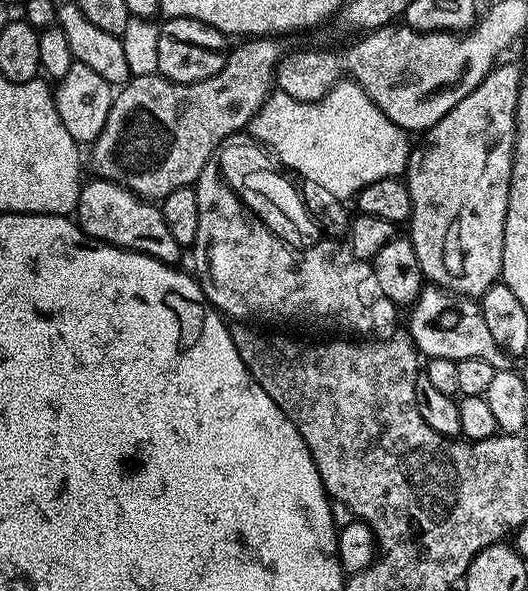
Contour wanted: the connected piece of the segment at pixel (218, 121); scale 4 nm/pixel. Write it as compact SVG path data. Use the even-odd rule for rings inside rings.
M268 35L241 40L241 45L229 52L222 71L198 83L187 85L170 81L161 77L159 72L141 77L133 76L113 96L110 115L106 117L106 127L102 127L102 135L91 146L95 176L131 189L136 196L153 203L170 195L170 191L195 186L213 153L233 135L239 134L236 133L239 129L247 130L254 115L258 115L258 111L272 96L276 85L276 69L282 60L280 45L276 41L279 40Z

